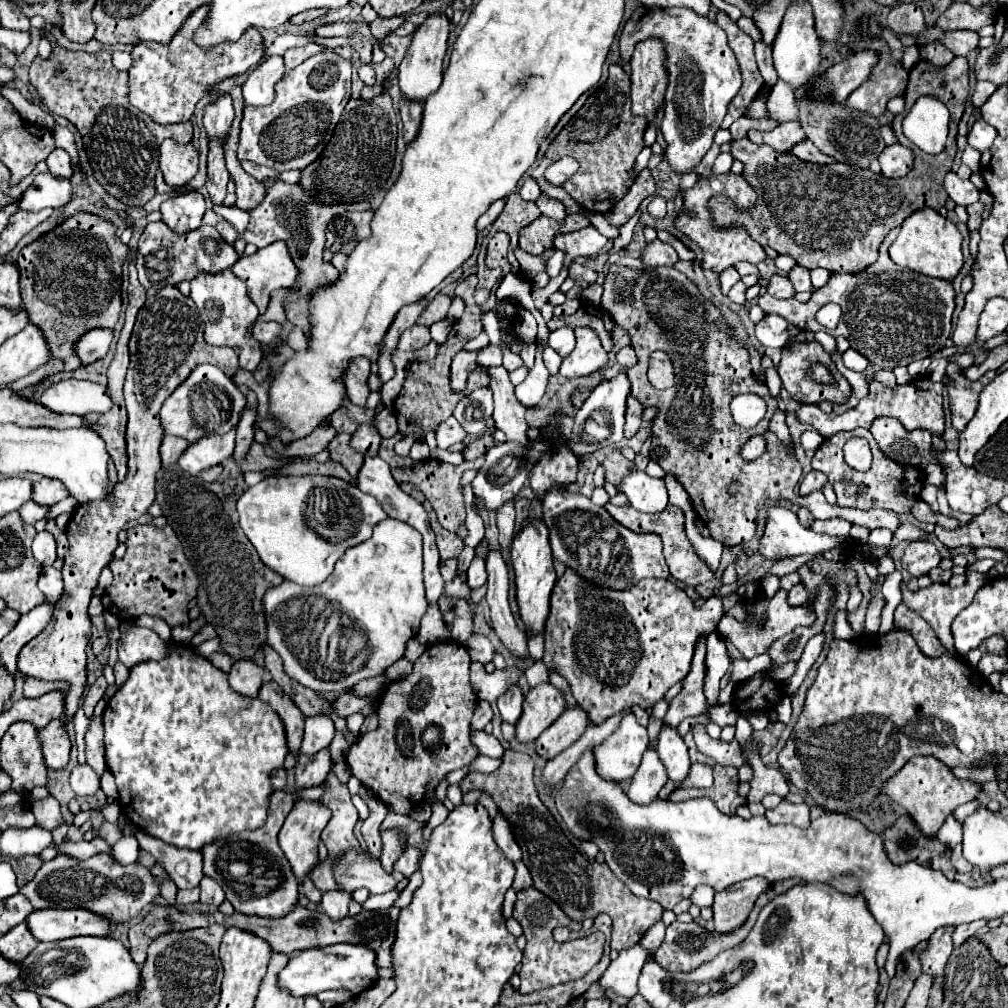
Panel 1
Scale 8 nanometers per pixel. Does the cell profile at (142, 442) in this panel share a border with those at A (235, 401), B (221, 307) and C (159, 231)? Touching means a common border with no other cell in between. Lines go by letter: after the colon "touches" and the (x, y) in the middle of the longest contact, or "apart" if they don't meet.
A: touches (181, 383)
B: touches (204, 326)
C: touches (162, 288)

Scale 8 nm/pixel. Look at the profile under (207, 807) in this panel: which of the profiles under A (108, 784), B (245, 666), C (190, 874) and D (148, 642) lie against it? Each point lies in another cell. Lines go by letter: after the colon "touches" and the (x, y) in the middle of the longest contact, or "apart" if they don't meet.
A: touches (114, 782)
B: touches (238, 691)
C: touches (165, 841)
D: touches (154, 660)

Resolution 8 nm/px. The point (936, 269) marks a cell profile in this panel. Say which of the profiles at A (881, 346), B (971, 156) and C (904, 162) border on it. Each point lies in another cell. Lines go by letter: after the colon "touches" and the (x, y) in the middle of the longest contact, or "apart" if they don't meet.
A: touches (908, 267)
B: apart
C: apart

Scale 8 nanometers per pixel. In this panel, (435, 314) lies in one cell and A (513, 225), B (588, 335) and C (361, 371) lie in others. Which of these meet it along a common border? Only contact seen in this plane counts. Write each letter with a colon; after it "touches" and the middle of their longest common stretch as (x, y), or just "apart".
A: apart
B: apart
C: apart

